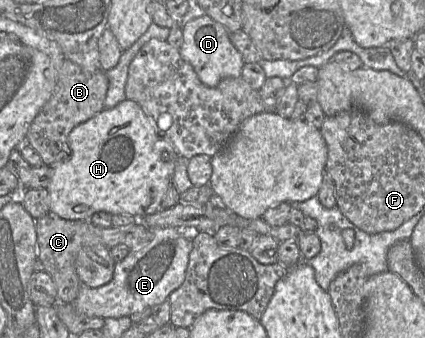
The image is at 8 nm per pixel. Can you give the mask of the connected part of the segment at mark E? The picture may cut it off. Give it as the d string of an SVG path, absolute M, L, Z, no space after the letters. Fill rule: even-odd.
M175 227L150 229L153 231L151 241L141 248L130 250L122 261L116 263L109 283L90 288L81 282L78 296L72 302L78 312L104 319L130 316L163 303L182 285L192 250L192 239L183 229Z

